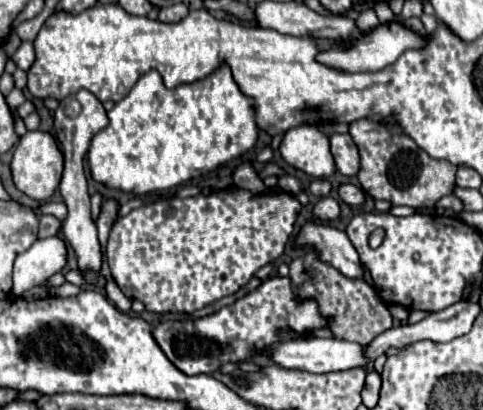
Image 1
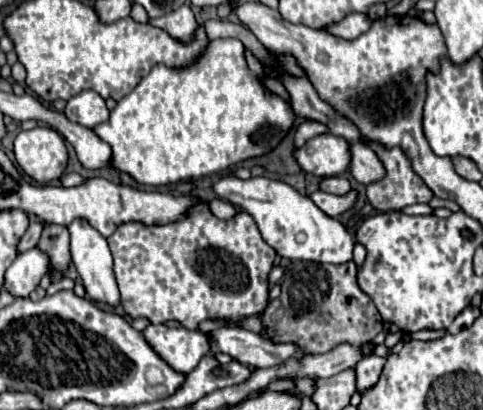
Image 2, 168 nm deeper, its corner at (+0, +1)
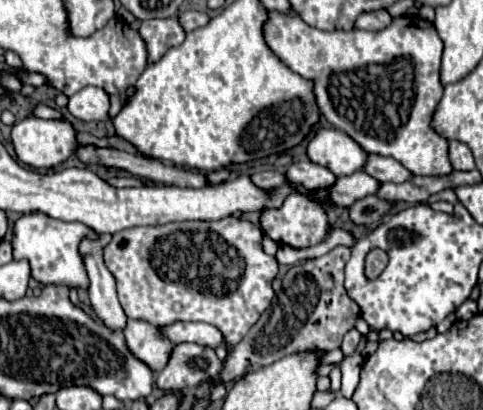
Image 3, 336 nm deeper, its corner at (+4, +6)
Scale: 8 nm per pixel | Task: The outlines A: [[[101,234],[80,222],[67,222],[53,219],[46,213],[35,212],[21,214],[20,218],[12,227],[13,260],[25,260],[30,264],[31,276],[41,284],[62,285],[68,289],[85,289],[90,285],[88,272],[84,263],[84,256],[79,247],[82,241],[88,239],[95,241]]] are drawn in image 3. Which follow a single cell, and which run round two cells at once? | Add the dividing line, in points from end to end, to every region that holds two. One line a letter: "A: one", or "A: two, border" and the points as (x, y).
A: one

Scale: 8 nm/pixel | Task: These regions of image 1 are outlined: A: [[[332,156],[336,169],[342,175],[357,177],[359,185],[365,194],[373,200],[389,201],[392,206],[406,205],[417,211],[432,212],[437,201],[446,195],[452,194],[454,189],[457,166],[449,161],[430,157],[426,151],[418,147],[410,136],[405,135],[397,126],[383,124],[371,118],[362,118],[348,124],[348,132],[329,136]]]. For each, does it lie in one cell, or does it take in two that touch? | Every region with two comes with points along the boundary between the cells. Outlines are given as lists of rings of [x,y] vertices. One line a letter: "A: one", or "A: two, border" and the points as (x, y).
A: two, border (347, 133), (350, 135), (359, 154), (360, 166), (357, 176)

